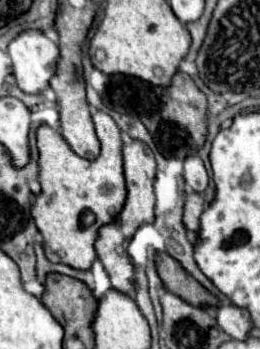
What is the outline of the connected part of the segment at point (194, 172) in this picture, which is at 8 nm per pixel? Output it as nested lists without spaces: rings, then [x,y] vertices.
[[[189,156],[185,160],[183,176],[185,176],[185,182],[199,194],[205,192],[207,186],[209,186],[209,174],[207,174],[207,170],[205,170],[205,166],[203,166],[199,156]]]

